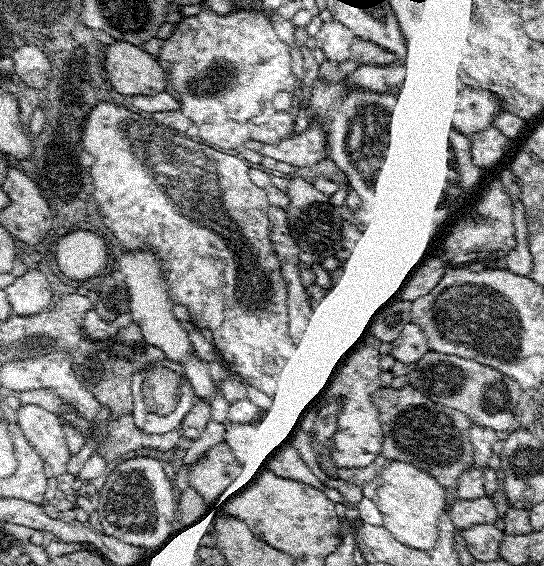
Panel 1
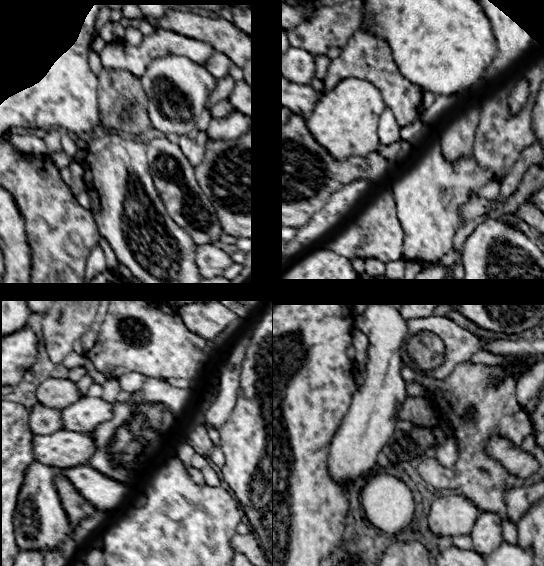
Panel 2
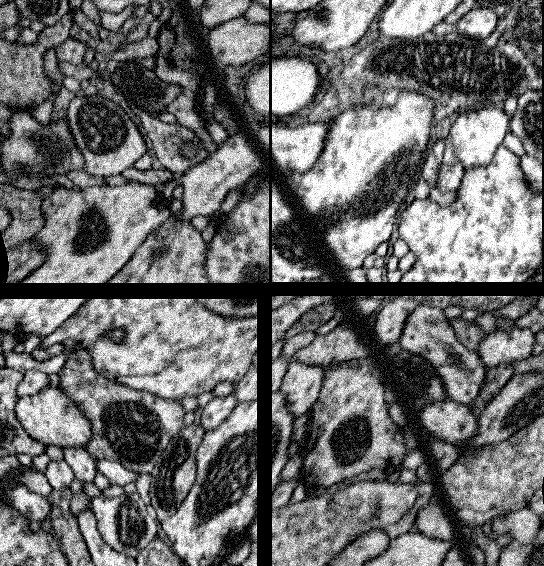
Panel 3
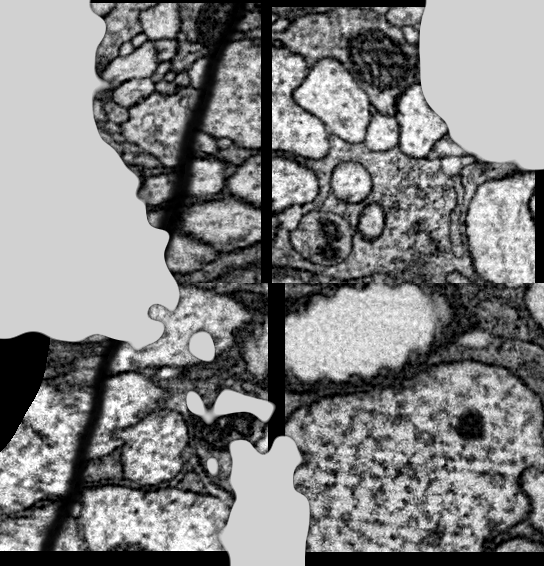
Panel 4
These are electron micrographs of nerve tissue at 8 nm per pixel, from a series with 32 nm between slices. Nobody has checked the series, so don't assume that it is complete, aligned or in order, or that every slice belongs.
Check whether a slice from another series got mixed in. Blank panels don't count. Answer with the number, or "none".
4

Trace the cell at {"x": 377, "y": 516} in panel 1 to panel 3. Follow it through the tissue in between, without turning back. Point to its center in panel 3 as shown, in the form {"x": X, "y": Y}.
{"x": 35, "y": 380}

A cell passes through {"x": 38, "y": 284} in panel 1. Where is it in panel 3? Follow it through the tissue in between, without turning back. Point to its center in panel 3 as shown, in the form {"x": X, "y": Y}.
{"x": 237, "y": 44}

